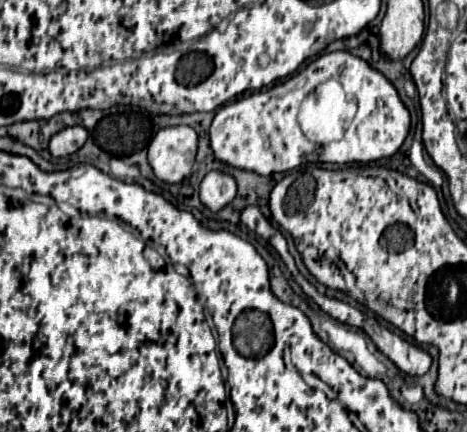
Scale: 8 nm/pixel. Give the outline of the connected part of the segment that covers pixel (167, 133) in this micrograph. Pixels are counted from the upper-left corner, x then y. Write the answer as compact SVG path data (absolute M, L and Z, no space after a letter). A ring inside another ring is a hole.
M189 125L163 127L149 145L149 163L165 183L181 183L195 163L197 131Z

